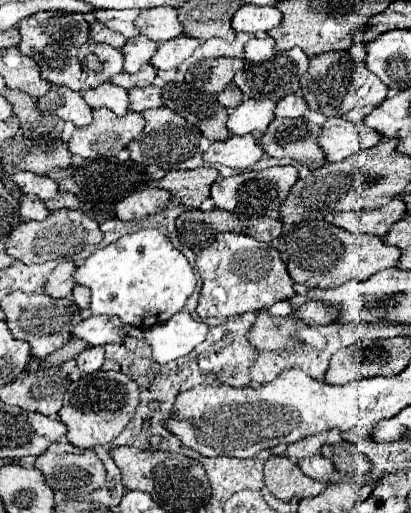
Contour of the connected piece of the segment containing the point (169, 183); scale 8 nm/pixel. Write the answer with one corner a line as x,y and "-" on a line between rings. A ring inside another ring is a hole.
213,167
203,169
177,169
169,171
159,187
171,191
173,199
187,209
199,209
199,205
211,195
211,185
217,181
219,171

